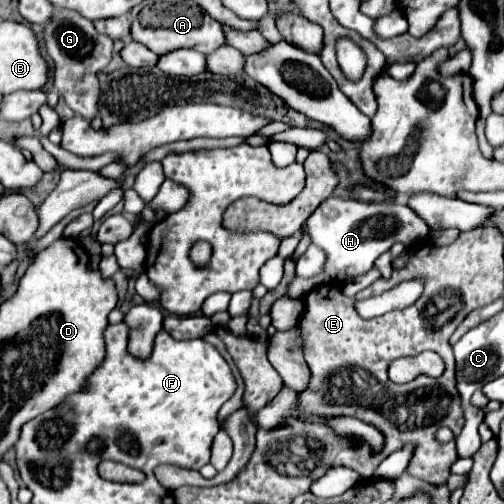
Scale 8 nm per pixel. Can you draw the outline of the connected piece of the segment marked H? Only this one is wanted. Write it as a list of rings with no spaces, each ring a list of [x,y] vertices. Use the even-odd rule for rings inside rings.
[[[327,198],[323,200],[317,210],[305,220],[301,234],[307,234],[311,244],[319,246],[327,260],[321,274],[315,278],[299,278],[295,276],[287,284],[287,298],[305,298],[307,292],[313,288],[327,284],[327,282],[339,282],[345,276],[361,276],[373,268],[373,262],[377,256],[387,252],[395,242],[401,242],[405,246],[423,240],[429,236],[427,224],[409,208],[403,204],[367,204],[359,200],[343,200],[343,198]]]

